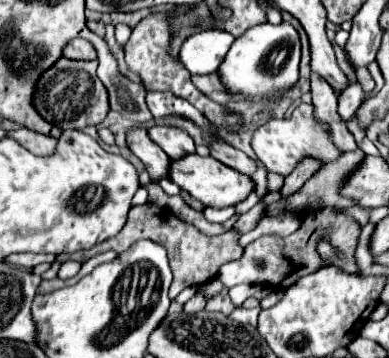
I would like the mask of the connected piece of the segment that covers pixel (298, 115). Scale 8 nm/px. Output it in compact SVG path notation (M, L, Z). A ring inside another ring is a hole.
M300 103L290 119L272 119L268 123L264 123L262 127L256 129L254 139L252 139L252 147L256 151L256 157L268 167L268 171L280 173L280 175L290 175L294 171L294 167L298 165L298 161L304 155L312 155L318 157L322 161L334 161L340 151L332 145L332 141L328 139L328 131L324 125L320 125L314 115L312 115L312 105Z

